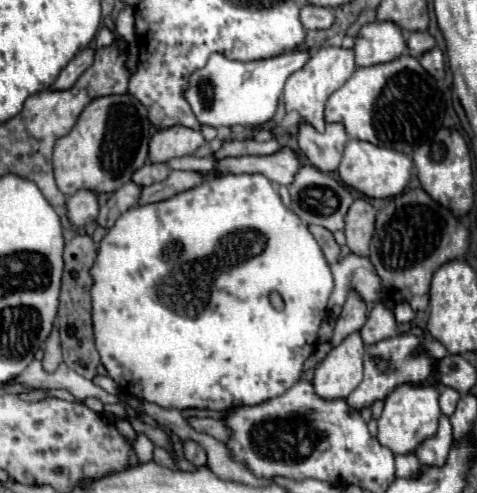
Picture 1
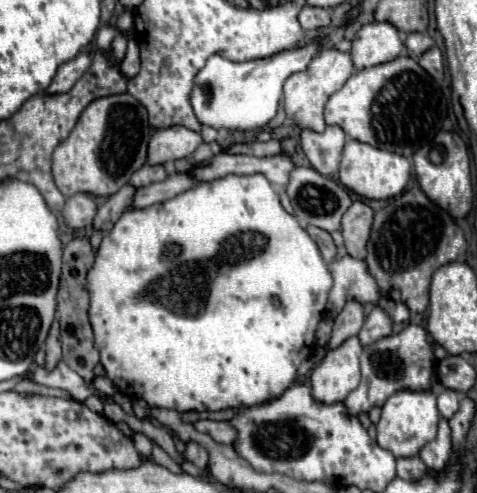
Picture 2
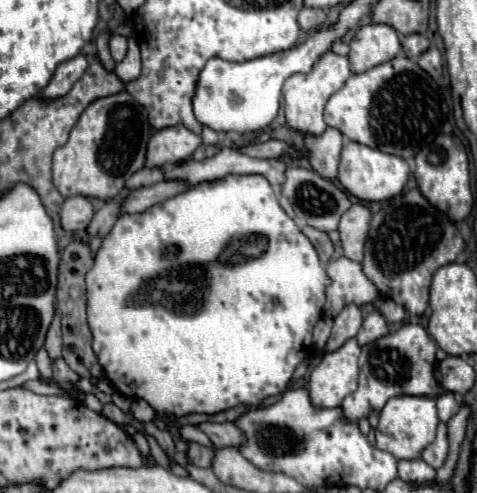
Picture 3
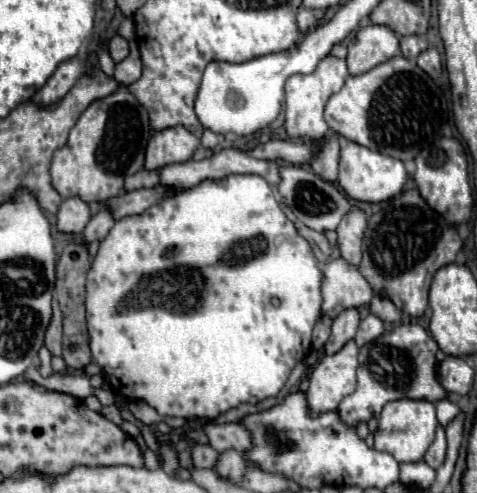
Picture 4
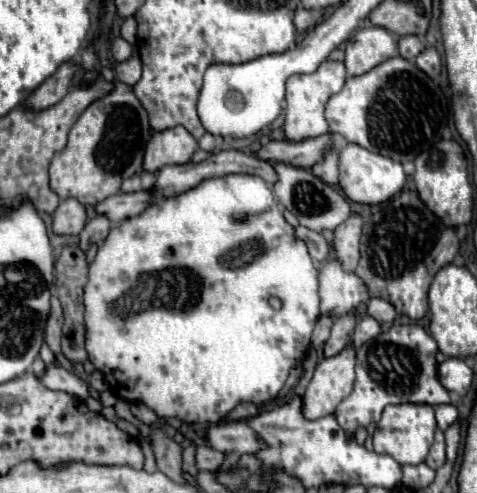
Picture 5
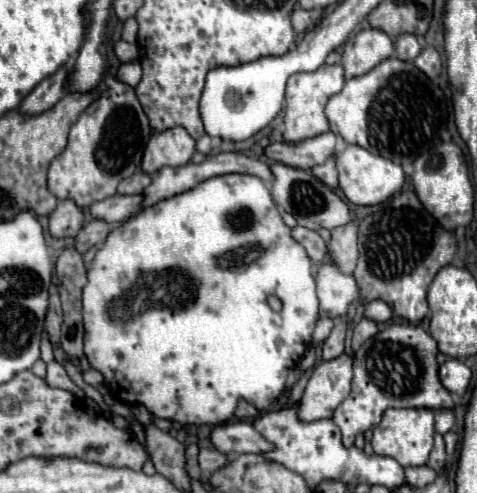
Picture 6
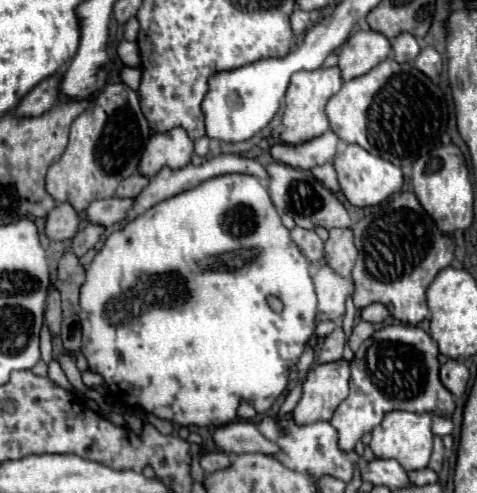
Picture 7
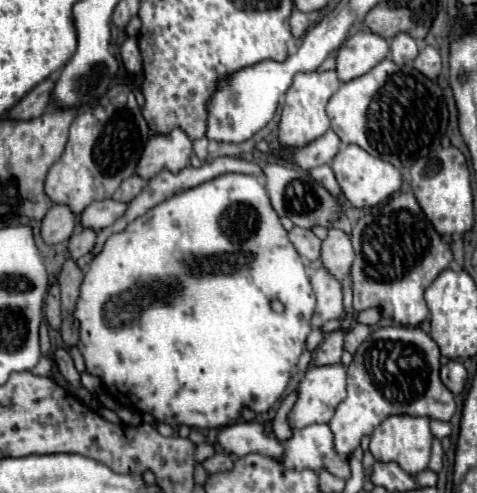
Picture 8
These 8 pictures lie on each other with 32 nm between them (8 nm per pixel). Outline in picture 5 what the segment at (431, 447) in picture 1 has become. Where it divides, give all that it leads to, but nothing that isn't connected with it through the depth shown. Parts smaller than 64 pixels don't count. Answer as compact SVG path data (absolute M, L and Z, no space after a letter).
M436 430L436 438L434 438L434 444L428 452L428 460L426 464L432 468L432 470L438 470L442 464L446 462L446 450L444 450L444 434L440 430Z

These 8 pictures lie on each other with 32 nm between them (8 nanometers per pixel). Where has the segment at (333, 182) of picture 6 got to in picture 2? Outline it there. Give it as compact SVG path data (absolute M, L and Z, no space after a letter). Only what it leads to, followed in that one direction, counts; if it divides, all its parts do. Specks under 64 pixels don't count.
M328 126L322 134L302 130L300 136L302 150L308 156L312 168L324 176L334 176L338 172L344 140L346 140L344 132L336 126Z

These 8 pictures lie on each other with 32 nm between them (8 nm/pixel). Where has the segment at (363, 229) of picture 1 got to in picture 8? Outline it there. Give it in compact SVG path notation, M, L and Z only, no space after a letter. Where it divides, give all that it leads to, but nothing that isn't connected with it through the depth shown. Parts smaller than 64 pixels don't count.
M330 228L326 240L322 242L322 250L320 250L322 266L336 280L342 280L342 276L350 270L352 260L354 260L354 252L352 252L350 238L342 230Z

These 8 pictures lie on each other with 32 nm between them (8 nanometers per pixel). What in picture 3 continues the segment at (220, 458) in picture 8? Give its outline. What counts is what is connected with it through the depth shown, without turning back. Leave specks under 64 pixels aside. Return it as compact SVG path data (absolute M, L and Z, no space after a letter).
M190 442L188 458L192 460L194 466L210 468L210 466L212 466L212 460L214 460L214 450L212 450L212 448L206 448L206 446L200 446L200 444L196 444L196 442Z

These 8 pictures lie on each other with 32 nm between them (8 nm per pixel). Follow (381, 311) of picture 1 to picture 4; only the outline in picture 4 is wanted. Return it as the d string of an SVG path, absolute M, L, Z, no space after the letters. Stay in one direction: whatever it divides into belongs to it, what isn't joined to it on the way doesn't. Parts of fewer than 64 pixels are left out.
M368 314L368 316L360 322L360 326L358 326L358 332L356 332L356 336L354 336L354 342L356 342L356 346L364 346L366 342L374 340L374 338L380 336L382 332L384 332L384 322L382 322L380 318Z

